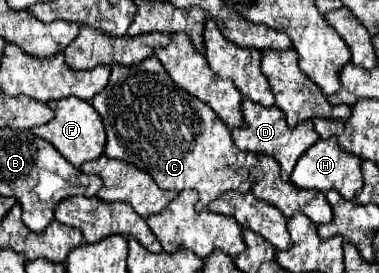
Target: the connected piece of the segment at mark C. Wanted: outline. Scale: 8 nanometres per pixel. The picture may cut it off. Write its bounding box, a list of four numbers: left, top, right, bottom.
[91,55,257,211]

